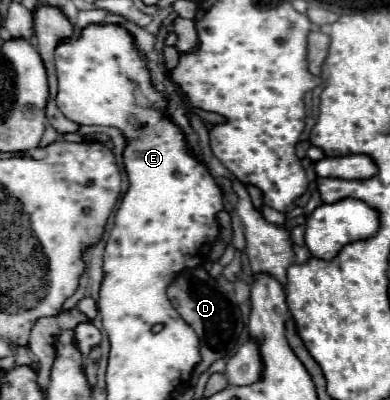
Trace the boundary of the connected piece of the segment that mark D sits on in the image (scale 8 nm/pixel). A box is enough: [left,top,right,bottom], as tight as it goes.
[167,267,237,373]

